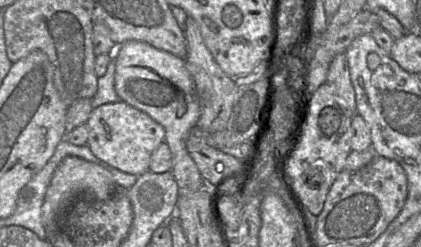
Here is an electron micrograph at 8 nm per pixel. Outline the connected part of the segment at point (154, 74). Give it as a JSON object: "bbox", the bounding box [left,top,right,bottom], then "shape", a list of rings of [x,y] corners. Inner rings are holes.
{"bbox":[114,40,207,195],"shape":[[[133,40],[133,41],[128,41],[122,45],[119,45],[117,47],[117,49],[115,50],[115,64],[116,64],[116,69],[115,69],[115,78],[114,78],[114,82],[115,82],[115,90],[116,93],[118,94],[118,96],[120,97],[121,101],[128,103],[129,105],[145,112],[146,114],[148,114],[153,120],[155,120],[156,122],[158,122],[159,124],[161,124],[164,129],[165,129],[165,141],[168,144],[168,146],[170,147],[171,153],[172,153],[172,157],[173,157],[173,167],[172,167],[172,173],[176,179],[176,182],[178,184],[178,188],[179,188],[179,195],[181,194],[181,191],[198,191],[203,187],[207,187],[207,183],[204,181],[202,175],[200,174],[200,171],[197,167],[197,165],[195,164],[194,160],[190,157],[187,148],[186,148],[186,139],[188,138],[188,135],[191,131],[192,128],[194,128],[197,125],[197,122],[200,118],[201,115],[201,110],[200,110],[200,104],[199,104],[199,99],[198,96],[196,94],[195,91],[195,86],[194,86],[194,82],[193,79],[189,73],[189,71],[186,68],[186,60],[179,58],[169,52],[157,49],[145,42],[142,41],[137,41],[137,40]]]}

